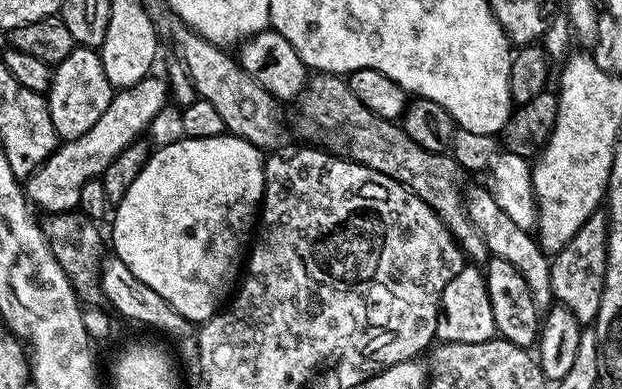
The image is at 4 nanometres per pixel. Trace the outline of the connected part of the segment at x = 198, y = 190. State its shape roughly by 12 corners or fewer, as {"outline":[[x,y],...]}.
{"outline":[[147,155],[110,246],[190,324],[237,289],[265,155]]}

